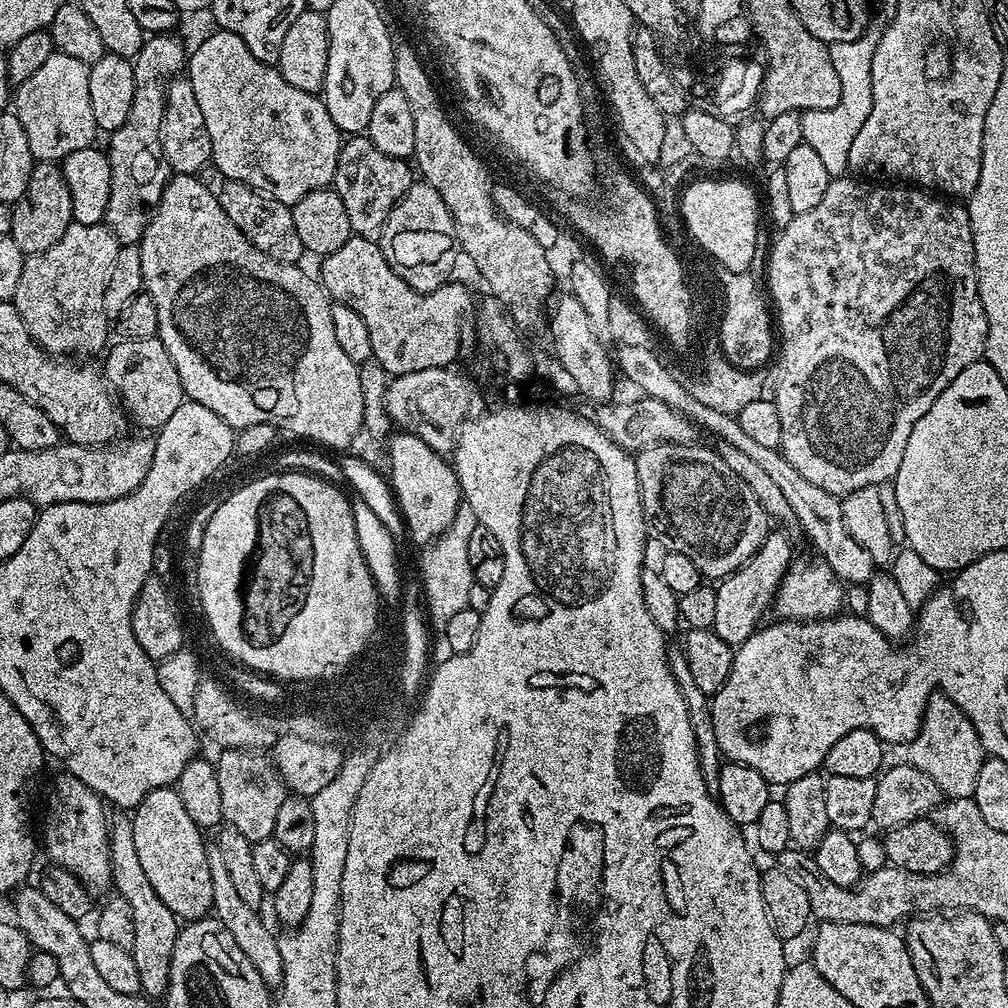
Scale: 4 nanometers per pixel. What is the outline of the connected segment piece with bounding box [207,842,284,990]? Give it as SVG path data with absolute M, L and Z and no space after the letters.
M212 842L207 845L207 850L210 882L212 883L212 912L215 919L220 920L222 926L230 930L230 934L234 934L234 942L238 942L242 954L246 954L246 958L254 962L254 970L258 970L262 982L266 982L268 989L279 989L280 985L284 983L284 971L282 970L282 950L277 933L272 933L264 925L263 918L259 916L261 913L255 908L246 906L246 901L238 895L234 881L230 878L226 865L224 865L222 850L219 846Z

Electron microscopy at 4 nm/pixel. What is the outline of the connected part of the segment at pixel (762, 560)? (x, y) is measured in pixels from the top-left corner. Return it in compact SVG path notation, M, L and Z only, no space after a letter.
M772 530L762 542L762 546L745 564L715 585L718 603L714 609L711 629L718 634L718 638L722 638L722 642L739 646L757 631L758 625L765 619L764 611L767 608L769 611L775 601L776 592L780 589L782 578L793 559L794 551L792 552L787 538L782 533Z

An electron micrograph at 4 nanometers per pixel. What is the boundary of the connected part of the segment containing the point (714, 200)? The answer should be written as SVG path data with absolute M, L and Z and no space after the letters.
M700 180L683 189L678 211L684 215L688 232L713 256L715 263L734 272L747 273L756 256L756 196L740 180Z

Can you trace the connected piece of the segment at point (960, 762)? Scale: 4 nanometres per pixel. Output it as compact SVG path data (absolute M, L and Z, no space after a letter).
M933 692L926 702L918 734L907 745L906 751L907 763L922 770L922 774L930 774L945 797L957 800L971 798L974 794L978 770L982 770L986 753L970 718L966 718L966 714L962 714L962 710L958 710L958 706L954 706L954 702L943 692Z

